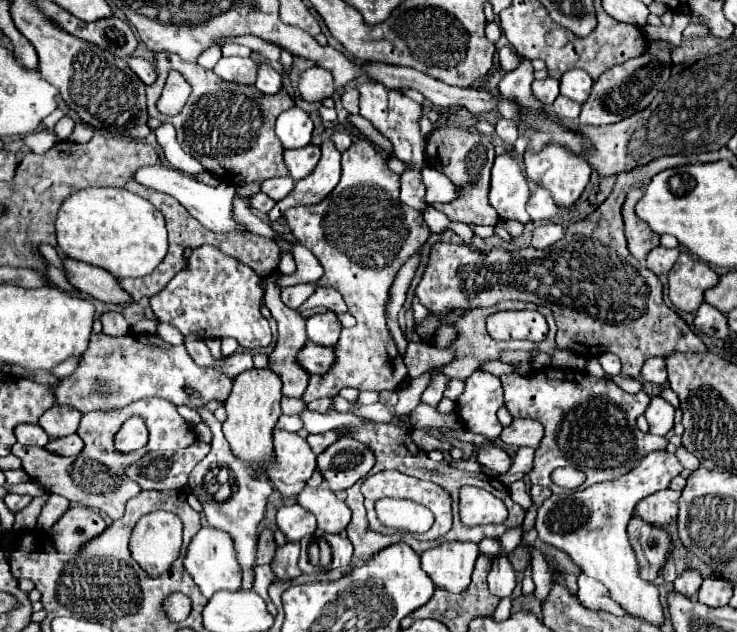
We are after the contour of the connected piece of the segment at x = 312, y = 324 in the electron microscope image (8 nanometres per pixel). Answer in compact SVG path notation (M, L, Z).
M323 312L307 318L307 336L315 344L335 346L339 340L339 330L341 322L337 316L333 316L333 312Z

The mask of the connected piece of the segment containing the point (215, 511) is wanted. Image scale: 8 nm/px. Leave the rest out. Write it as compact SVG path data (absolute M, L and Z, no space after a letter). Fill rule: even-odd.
M197 408L203 422L209 424L213 432L213 442L209 454L193 468L189 474L189 488L197 496L197 500L203 504L203 514L209 522L209 526L227 532L233 538L235 552L237 552L237 562L243 572L243 586L241 590L251 590L253 588L253 566L255 566L255 552L257 552L257 526L265 516L269 496L273 492L267 476L263 474L261 468L253 468L249 462L237 458L229 442L225 440L221 432L221 424L215 420L213 412L207 412L205 408Z

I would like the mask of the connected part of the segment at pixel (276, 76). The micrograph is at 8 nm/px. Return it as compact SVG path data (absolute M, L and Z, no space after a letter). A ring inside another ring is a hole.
M261 64L259 66L259 72L257 72L257 82L255 86L263 92L263 94L277 94L283 86L283 78L277 70L273 70L271 66L267 64Z

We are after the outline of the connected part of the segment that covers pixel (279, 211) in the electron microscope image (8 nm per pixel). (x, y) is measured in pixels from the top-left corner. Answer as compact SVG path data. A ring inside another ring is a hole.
M325 140L321 144L321 160L317 162L315 170L307 178L299 180L289 196L285 196L283 200L279 200L275 204L269 218L275 222L291 206L321 202L339 182L339 176L341 176L341 164L339 162L341 162L341 154L337 152L337 148L333 146L331 140Z

